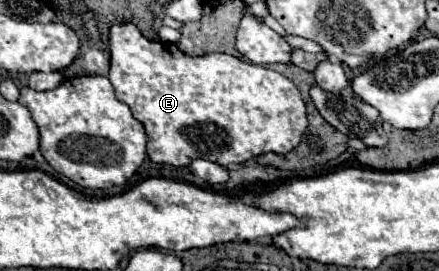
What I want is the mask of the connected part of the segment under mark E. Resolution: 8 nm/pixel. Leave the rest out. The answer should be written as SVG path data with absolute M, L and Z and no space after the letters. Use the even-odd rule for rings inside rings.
M116 24L110 28L110 82L116 90L116 98L124 104L128 104L128 108L132 110L132 116L146 128L148 134L148 156L152 162L158 164L170 164L176 168L188 166L192 160L196 158L204 158L210 162L218 162L220 166L228 166L228 164L244 164L254 156L260 156L264 152L276 152L276 154L286 154L292 148L296 148L308 128L308 118L306 118L306 108L302 102L302 96L298 92L298 88L284 78L282 74L264 68L264 66L256 66L250 62L244 62L236 56L230 54L222 54L222 52L214 52L214 54L206 54L206 56L188 56L184 52L180 52L174 44L170 42L152 42L148 38L144 38L138 28L134 24Z

